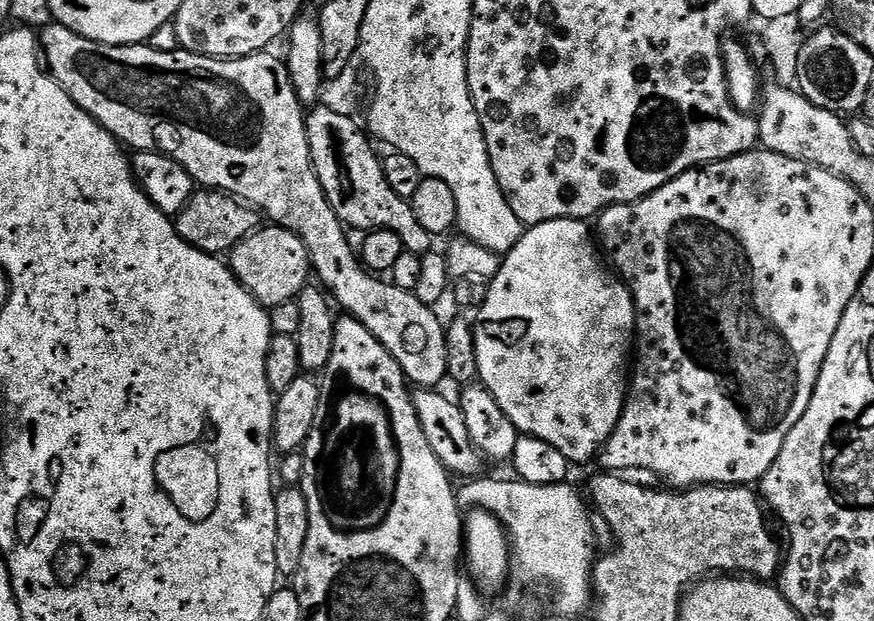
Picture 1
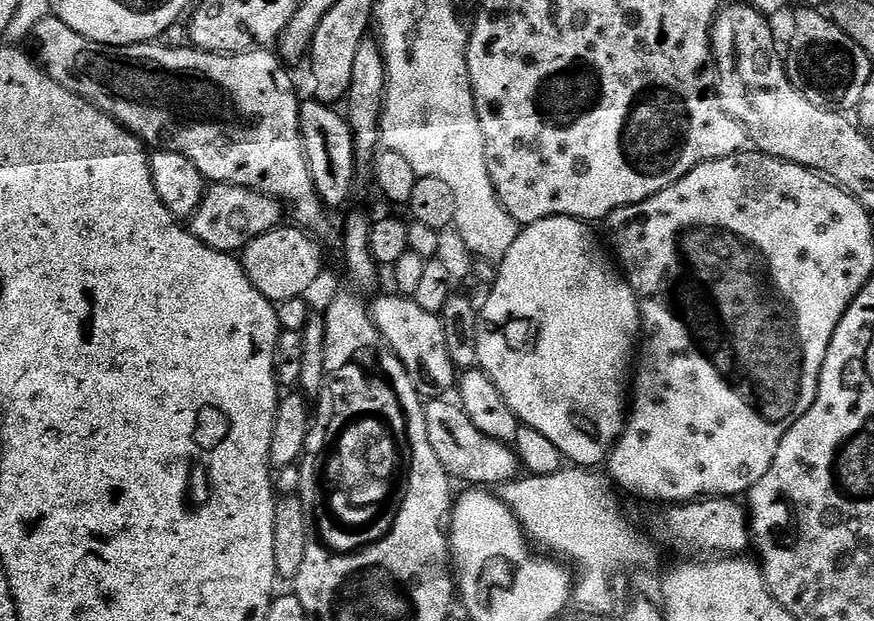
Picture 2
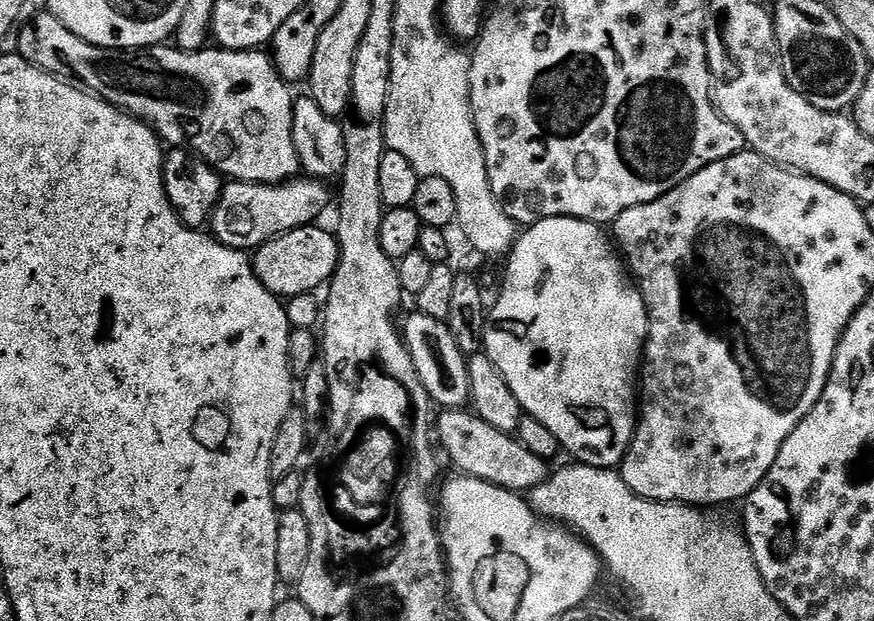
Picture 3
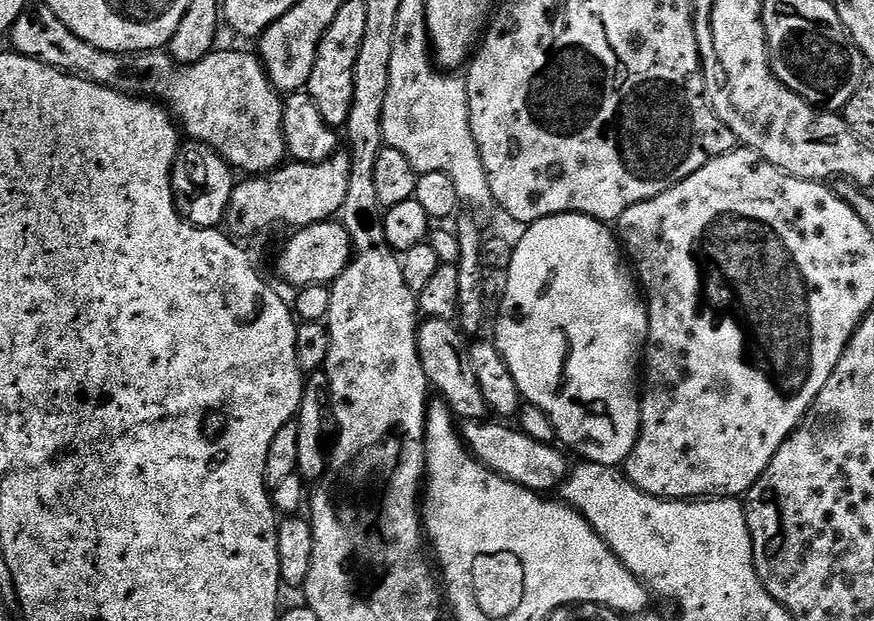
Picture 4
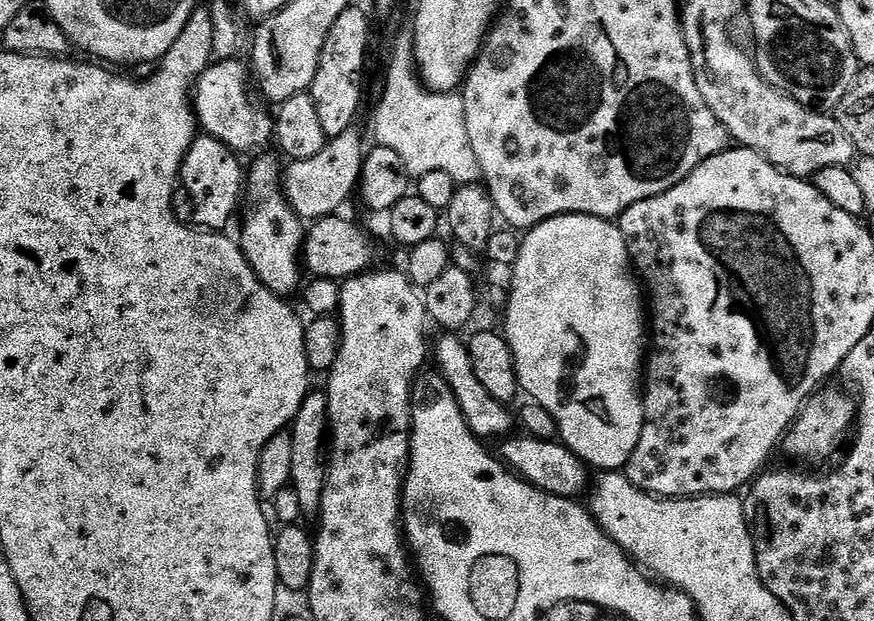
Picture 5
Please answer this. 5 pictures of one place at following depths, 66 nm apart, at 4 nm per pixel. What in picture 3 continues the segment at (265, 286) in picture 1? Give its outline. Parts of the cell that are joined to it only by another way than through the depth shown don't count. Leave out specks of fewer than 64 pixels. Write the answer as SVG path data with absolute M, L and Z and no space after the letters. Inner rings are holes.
M309 226L283 232L278 238L266 242L261 248L255 249L251 257L252 268L256 276L274 295L281 298L315 293L316 287L327 285L340 261L340 243L331 231L321 226Z

